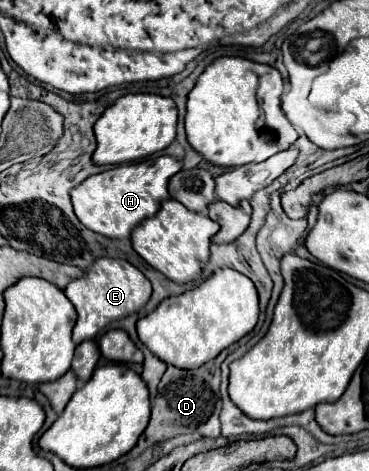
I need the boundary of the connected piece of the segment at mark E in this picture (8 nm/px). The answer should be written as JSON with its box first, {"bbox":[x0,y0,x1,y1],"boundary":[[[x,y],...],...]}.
{"bbox":[64,257,152,345],"boundary":[[[102,257],[90,265],[84,277],[70,281],[64,293],[78,311],[78,321],[74,327],[74,343],[78,345],[86,339],[96,339],[100,331],[106,329],[110,323],[138,313],[148,303],[152,295],[152,285],[144,277],[144,273],[136,269],[132,263],[124,259]]]}

